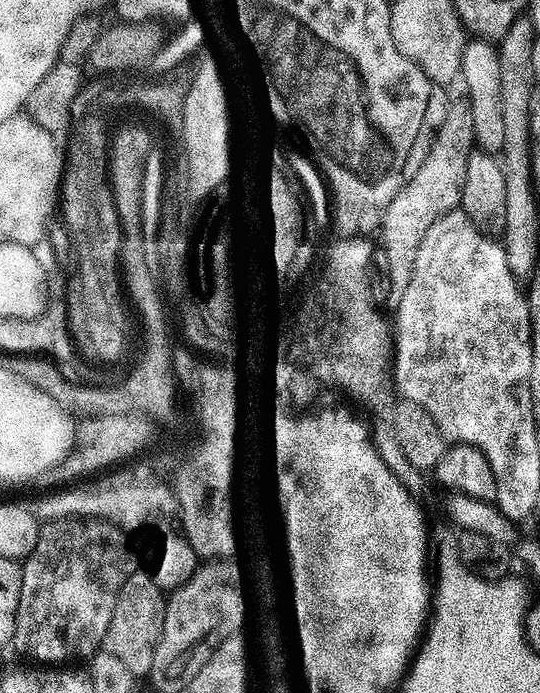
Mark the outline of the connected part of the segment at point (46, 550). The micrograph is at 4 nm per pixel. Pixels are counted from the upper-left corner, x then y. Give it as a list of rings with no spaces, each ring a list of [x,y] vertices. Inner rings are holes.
[[[104,522],[49,523],[41,531],[32,552],[22,561],[11,647],[29,656],[32,659],[29,661],[44,666],[64,666],[72,662],[75,656],[91,657],[103,645],[116,593],[134,568],[124,539],[126,536],[123,531],[113,530]]]

